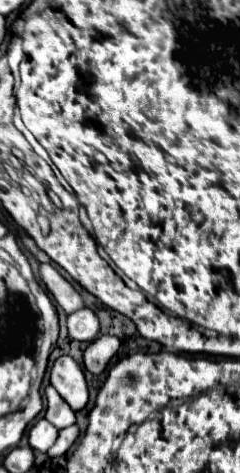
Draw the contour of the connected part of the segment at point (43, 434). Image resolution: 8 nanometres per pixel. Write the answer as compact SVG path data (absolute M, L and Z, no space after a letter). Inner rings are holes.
M39 419L27 433L29 447L35 451L41 451L41 453L45 453L53 445L55 439L57 439L57 429L53 425L49 425L49 421L45 421L45 419Z

